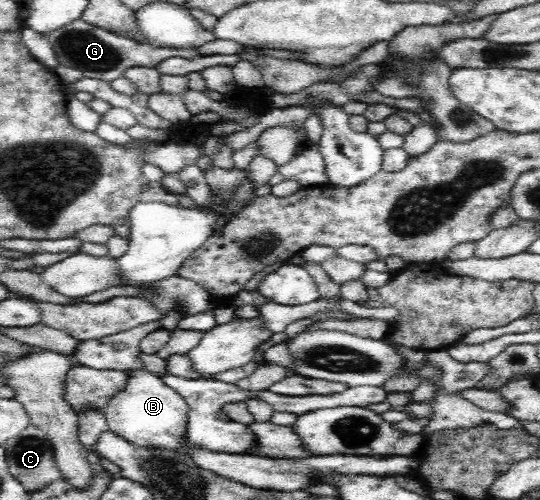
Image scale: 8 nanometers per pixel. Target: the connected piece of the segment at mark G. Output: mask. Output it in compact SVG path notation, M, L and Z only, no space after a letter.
M76 19L66 24L58 30L52 30L46 34L59 64L78 68L86 78L97 78L108 82L116 80L123 76L124 71L129 66L148 66L155 68L162 60L178 56L186 59L193 59L199 53L197 49L192 48L168 48L163 46L154 46L143 39L132 39L122 37L99 26L94 26L84 20Z

